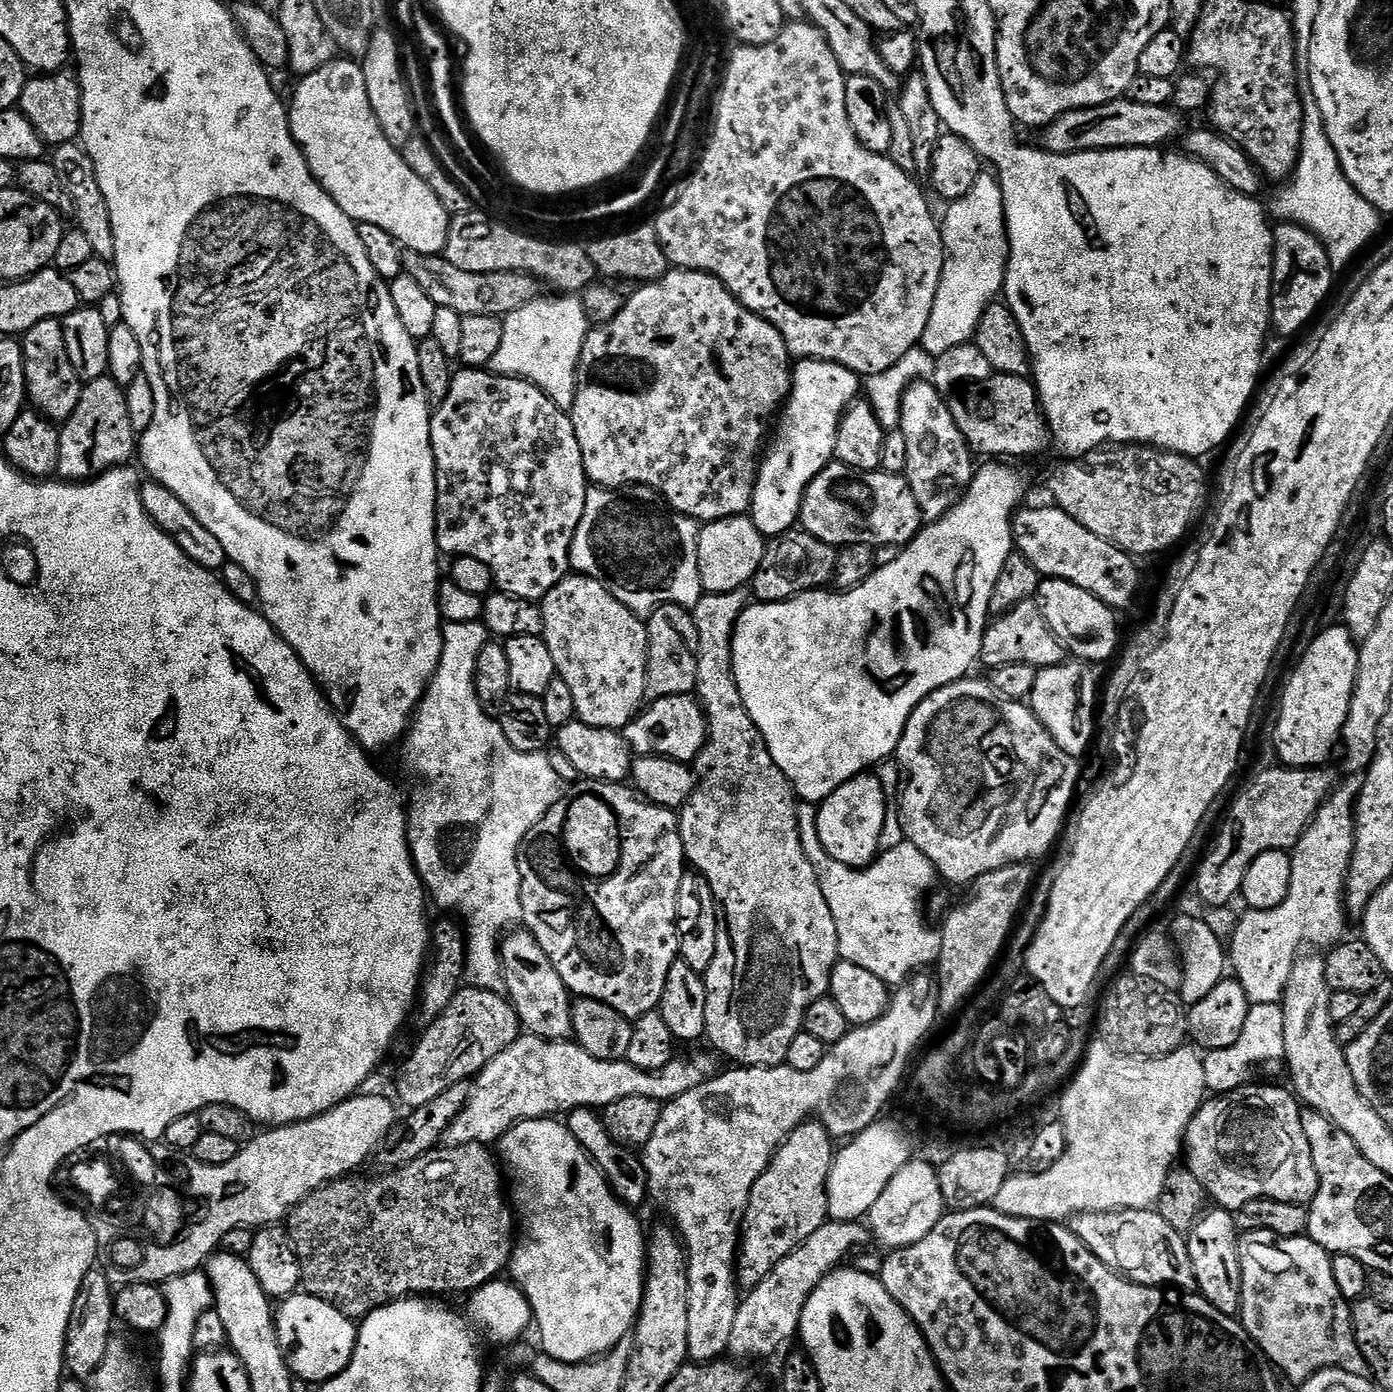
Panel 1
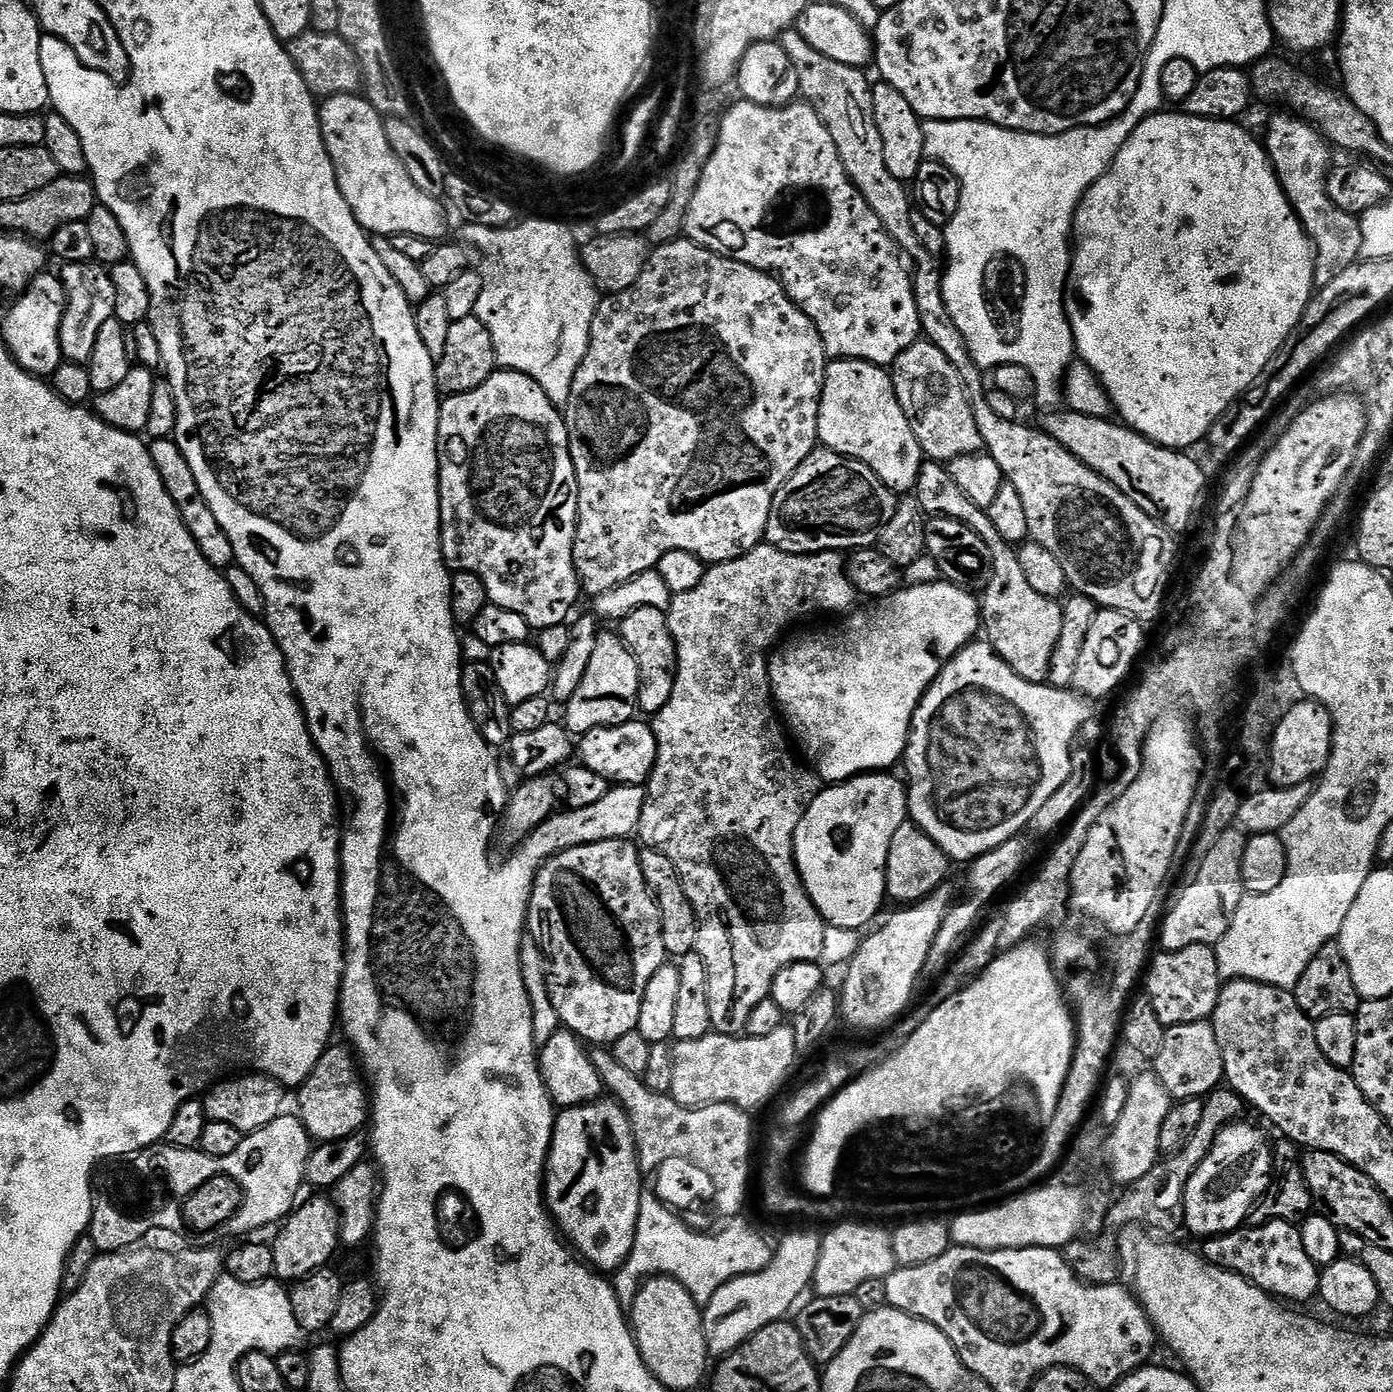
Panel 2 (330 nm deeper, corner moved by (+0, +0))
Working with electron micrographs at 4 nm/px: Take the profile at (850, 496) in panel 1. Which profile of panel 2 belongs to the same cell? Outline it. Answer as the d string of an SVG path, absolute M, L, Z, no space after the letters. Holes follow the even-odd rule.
M820 446L774 494L766 540L778 550L795 556L852 550L888 521L897 499L897 493L890 491L870 466Z

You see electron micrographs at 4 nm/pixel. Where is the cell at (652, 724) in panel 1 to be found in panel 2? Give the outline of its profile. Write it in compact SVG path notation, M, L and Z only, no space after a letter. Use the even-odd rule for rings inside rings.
M640 718L627 720L613 728L590 730L578 740L578 760L585 768L594 770L594 774L602 774L616 786L644 786L648 776L656 764L658 742L651 723L640 721Z

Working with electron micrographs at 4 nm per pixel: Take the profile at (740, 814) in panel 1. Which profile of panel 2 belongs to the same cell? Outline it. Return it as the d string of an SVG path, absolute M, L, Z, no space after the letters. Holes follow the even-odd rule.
M761 542L736 560L711 565L705 571L702 582L694 586L694 590L675 593L671 604L666 609L670 634L676 640L676 681L674 694L670 694L670 702L666 702L666 706L662 706L662 710L655 713L650 720L658 742L658 754L652 773L648 776L638 837L640 836L639 843L645 849L661 852L666 858L670 858L670 862L676 868L676 873L680 875L680 884L684 887L686 898L692 903L692 909L696 912L698 927L694 951L706 962L710 982L712 1026L717 1033L726 1036L739 1037L747 1029L750 1014L754 1014L754 1008L758 1006L758 1002L771 997L772 984L776 981L776 975L797 959L798 953L792 945L792 932L820 934L826 928L824 917L820 915L814 902L808 896L808 891L804 889L804 882L796 868L796 851L794 850L794 834L798 822L803 818L804 809L808 807L809 802L815 798L817 792L821 791L822 781L811 767L803 763L800 765L787 752L789 737L778 719L778 712L772 699L772 686L768 682L769 652L773 645L785 635L783 632L787 624L792 624L803 616L812 616L815 612L845 611L844 613L847 613L857 603L855 600L858 600L858 593L848 577L845 557L839 551L813 552L811 556L795 556L778 550L770 543Z

